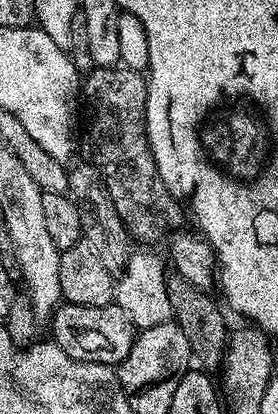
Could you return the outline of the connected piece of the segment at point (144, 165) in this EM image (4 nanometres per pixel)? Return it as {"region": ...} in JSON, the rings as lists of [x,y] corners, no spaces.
{"region":[[[123,66],[93,67],[82,79],[82,99],[88,102],[92,110],[92,124],[88,135],[92,138],[91,162],[95,164],[102,181],[109,191],[110,201],[117,210],[118,217],[124,222],[129,236],[133,240],[152,239],[163,233],[167,227],[176,229],[180,224],[181,204],[169,195],[156,173],[156,162],[152,150],[148,147],[148,137],[144,133],[144,95],[148,92],[145,76],[139,71],[130,71]]]}

